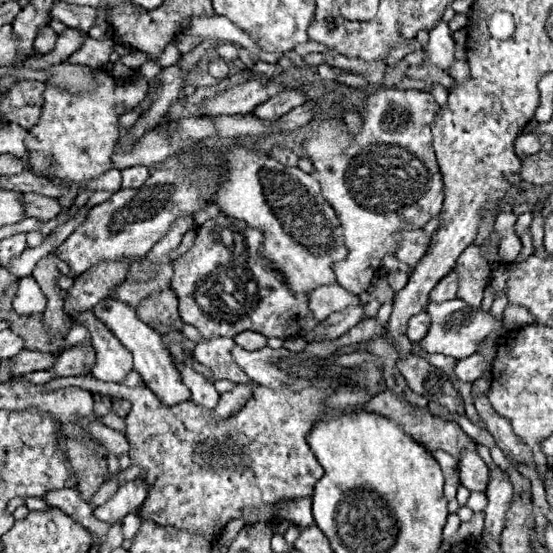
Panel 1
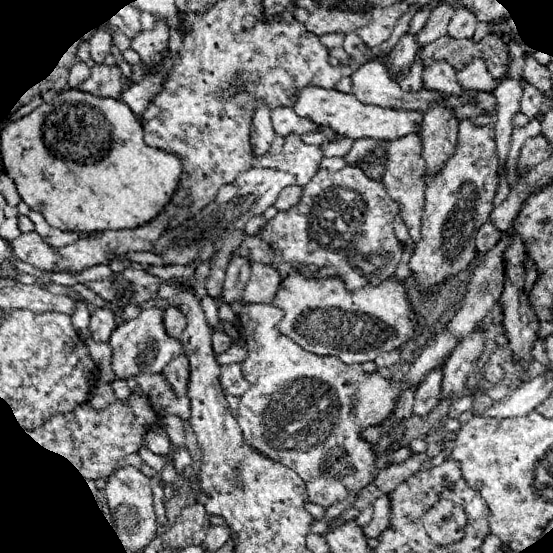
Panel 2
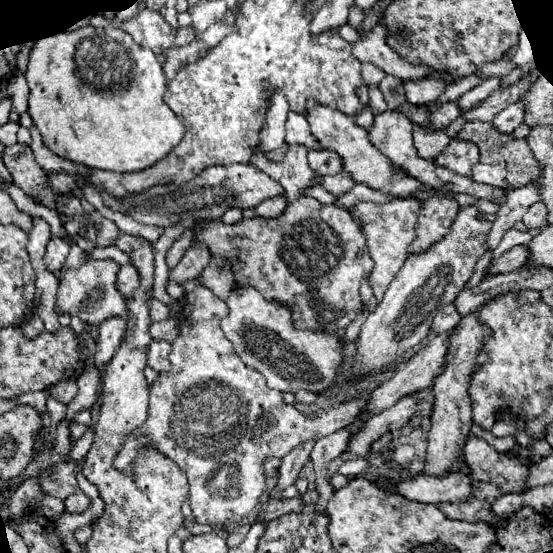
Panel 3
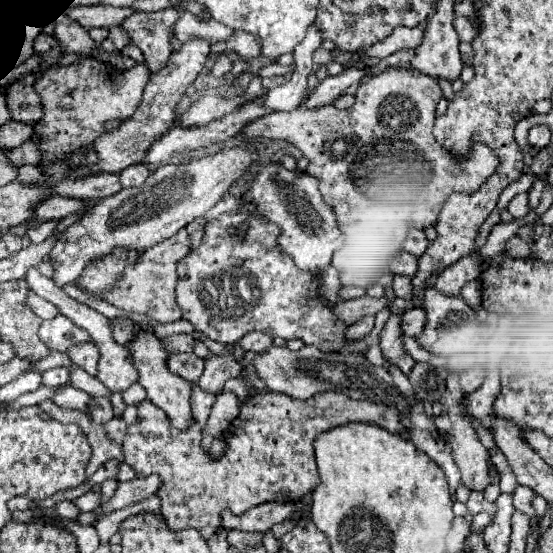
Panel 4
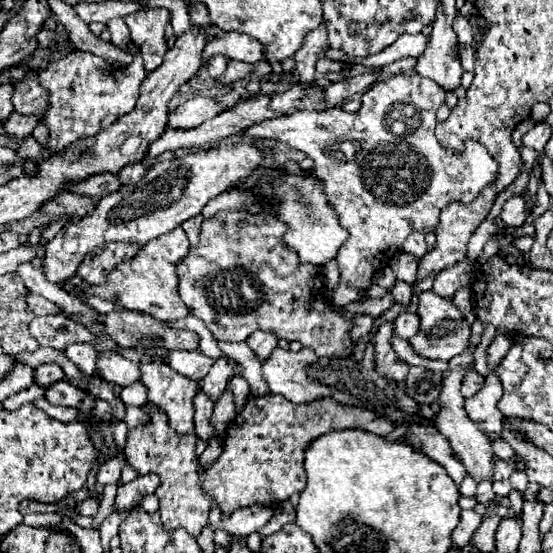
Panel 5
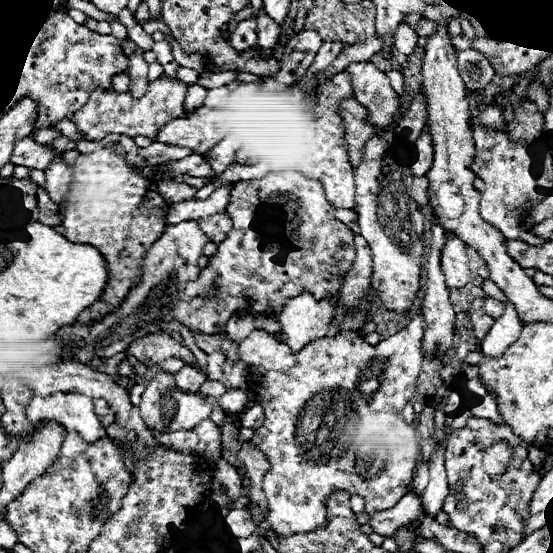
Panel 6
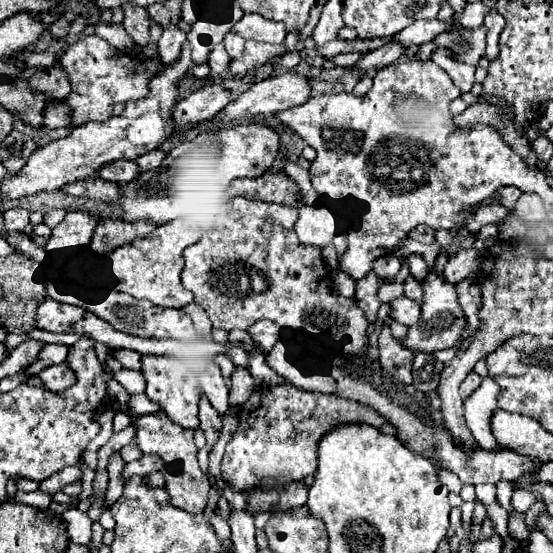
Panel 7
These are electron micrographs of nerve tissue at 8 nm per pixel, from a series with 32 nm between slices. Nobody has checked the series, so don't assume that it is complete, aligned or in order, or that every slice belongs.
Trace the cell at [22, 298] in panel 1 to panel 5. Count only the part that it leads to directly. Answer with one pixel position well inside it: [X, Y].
[42, 308]

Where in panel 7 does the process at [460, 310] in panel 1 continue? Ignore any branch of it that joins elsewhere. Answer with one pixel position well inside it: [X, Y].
[443, 322]

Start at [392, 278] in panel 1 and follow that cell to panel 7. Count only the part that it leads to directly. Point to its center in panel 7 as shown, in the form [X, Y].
[413, 288]

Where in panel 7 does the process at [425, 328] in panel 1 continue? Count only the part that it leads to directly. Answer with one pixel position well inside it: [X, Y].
[408, 312]

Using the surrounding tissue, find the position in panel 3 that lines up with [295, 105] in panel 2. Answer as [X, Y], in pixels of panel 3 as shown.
[312, 121]

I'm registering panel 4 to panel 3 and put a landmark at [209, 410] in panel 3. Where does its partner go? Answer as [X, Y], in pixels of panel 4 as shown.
[387, 178]

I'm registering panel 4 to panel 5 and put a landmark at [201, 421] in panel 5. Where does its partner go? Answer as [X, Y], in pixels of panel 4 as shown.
[202, 422]

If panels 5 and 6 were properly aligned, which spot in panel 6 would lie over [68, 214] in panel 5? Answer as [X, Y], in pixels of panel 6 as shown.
[409, 109]

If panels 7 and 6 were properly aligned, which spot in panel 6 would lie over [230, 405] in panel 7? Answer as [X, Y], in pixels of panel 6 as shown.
[158, 176]

